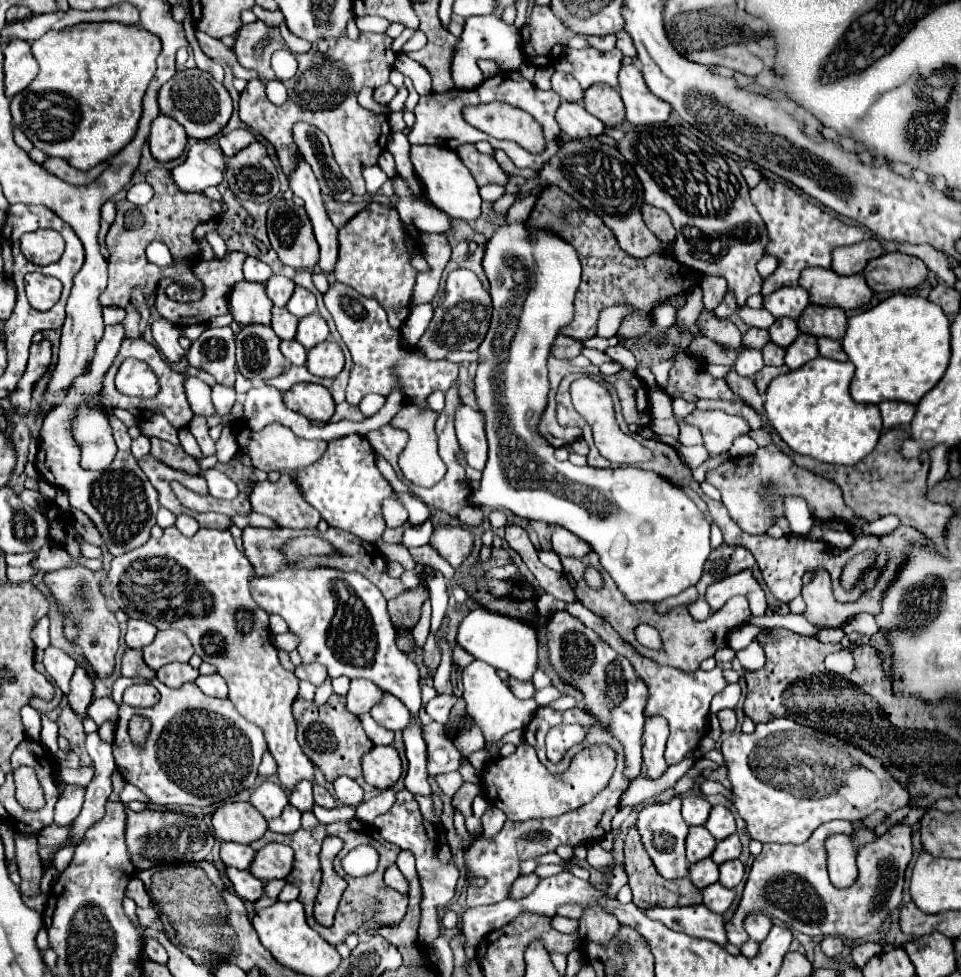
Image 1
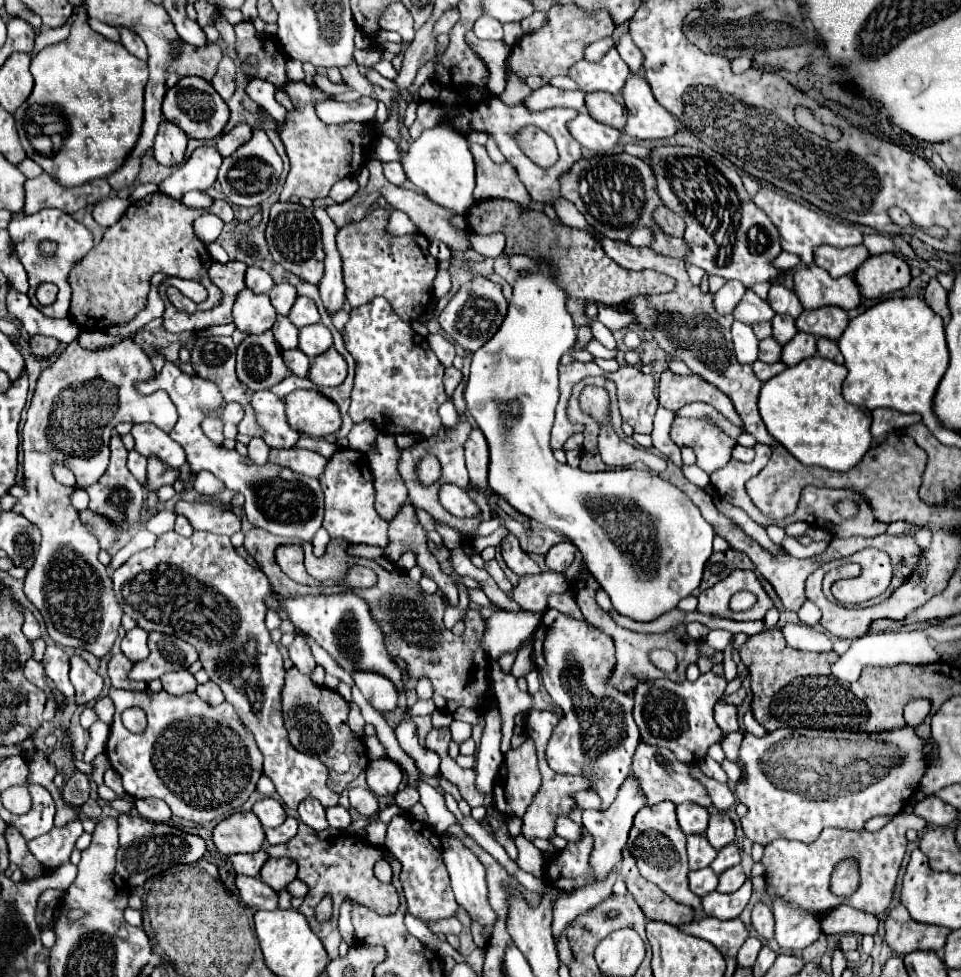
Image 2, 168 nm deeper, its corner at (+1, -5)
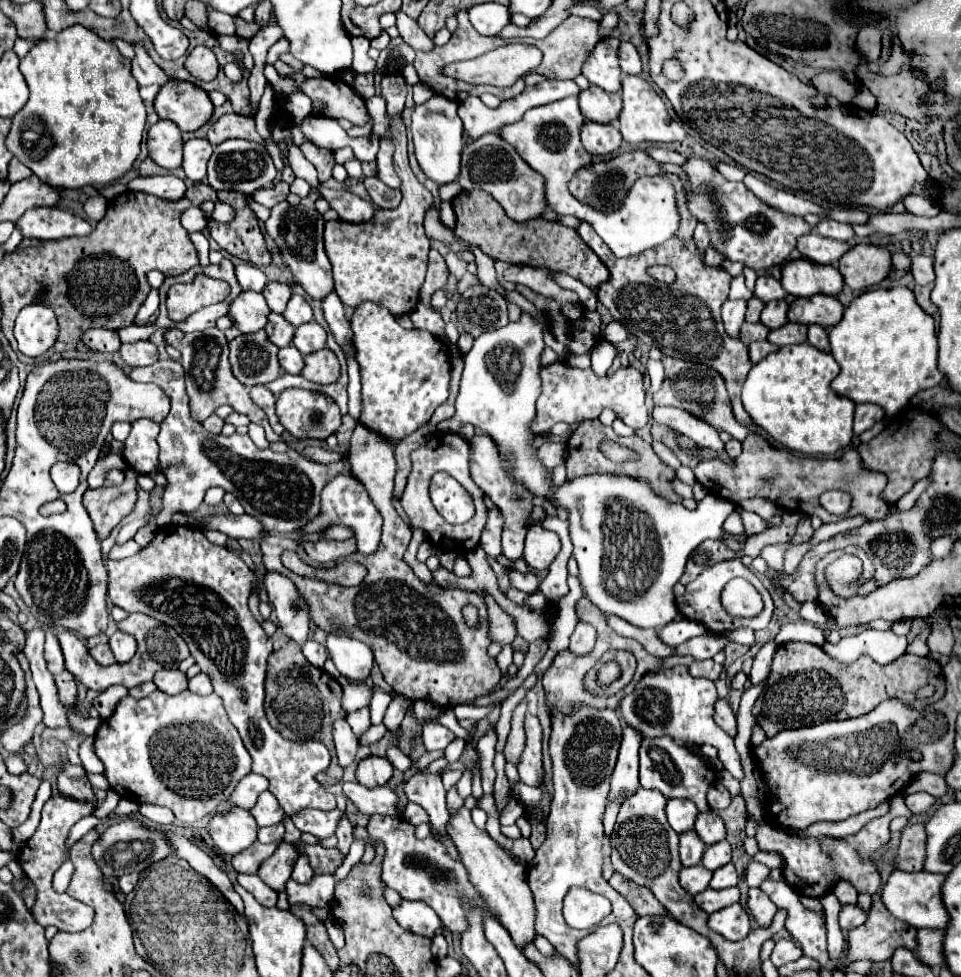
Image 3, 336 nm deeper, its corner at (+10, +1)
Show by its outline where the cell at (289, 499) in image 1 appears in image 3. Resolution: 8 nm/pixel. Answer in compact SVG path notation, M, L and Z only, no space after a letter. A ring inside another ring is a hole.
M156 361L150 367L136 367L130 379L138 383L156 383L172 401L168 417L160 423L160 471L166 475L168 485L164 491L164 507L156 513L158 525L168 525L174 513L186 513L198 509L204 491L210 487L222 487L242 501L248 515L254 515L264 531L292 533L306 525L320 511L320 491L338 473L352 473L348 461L318 465L296 451L272 453L270 449L258 449L248 435L212 435L202 423L190 415L190 399L184 387L184 369L178 361Z

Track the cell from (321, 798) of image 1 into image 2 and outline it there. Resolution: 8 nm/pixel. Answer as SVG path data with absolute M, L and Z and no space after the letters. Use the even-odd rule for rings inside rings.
M335 805L331 809L327 809L327 821L331 825L331 829L337 829L337 831L345 831L349 825L351 825L351 815L345 807L341 805Z

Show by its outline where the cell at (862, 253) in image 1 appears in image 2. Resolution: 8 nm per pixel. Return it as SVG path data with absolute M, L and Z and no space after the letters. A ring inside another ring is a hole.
M819 245L819 249L813 251L813 261L815 265L823 267L831 277L841 277L841 275L851 275L865 259L869 251L865 245L859 247L829 247L829 245Z

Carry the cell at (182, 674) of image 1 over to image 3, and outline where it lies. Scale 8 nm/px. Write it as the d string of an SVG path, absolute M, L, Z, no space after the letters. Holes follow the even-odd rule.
M160 669L152 681L160 691L170 695L176 695L178 691L186 689L186 675L180 669Z

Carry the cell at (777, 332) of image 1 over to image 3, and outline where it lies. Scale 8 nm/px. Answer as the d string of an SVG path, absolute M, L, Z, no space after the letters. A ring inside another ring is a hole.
M770 301L770 303L766 303L760 321L768 329L778 329L778 327L782 327L786 323L786 311L788 311L786 301Z

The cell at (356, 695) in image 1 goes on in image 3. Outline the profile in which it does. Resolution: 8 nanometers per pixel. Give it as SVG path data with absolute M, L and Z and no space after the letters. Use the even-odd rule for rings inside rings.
M338 719L334 723L334 743L336 743L336 753L338 753L338 763L342 767L350 765L354 761L354 755L358 749L358 739L352 733L346 719Z

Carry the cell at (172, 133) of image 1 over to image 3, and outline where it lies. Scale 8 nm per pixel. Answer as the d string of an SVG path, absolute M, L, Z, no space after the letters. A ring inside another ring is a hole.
M158 121L148 129L150 159L172 171L182 163L182 135L172 121Z

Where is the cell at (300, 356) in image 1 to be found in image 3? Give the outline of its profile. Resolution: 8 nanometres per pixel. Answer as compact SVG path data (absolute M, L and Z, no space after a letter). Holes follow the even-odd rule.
M288 345L288 347L280 349L278 351L278 361L280 361L282 369L286 373L292 373L292 375L298 375L302 371L302 367L304 367L304 357L294 345Z

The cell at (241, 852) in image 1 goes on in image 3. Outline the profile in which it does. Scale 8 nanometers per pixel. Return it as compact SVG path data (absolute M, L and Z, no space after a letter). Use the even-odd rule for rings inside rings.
M256 841L256 843L250 845L248 849L236 853L236 855L232 857L232 867L234 867L238 873L256 873L258 867L260 867L260 863L262 863L264 859L268 859L268 857L276 851L276 847L278 847L278 843L268 843L268 845L264 845L264 843L258 843L258 841Z

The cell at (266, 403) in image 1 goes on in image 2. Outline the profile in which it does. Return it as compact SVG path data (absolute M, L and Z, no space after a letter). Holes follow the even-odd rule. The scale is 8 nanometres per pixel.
M257 391L253 393L251 403L259 417L259 425L267 429L267 437L263 439L269 447L289 449L297 443L299 433L289 427L285 417L285 403L277 395L273 395L271 391Z

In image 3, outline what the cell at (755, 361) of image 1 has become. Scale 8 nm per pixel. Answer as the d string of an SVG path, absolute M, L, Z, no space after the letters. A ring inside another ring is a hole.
M724 301L722 305L722 321L726 327L726 333L730 337L740 337L740 327L744 323L744 313L746 313L746 301Z

